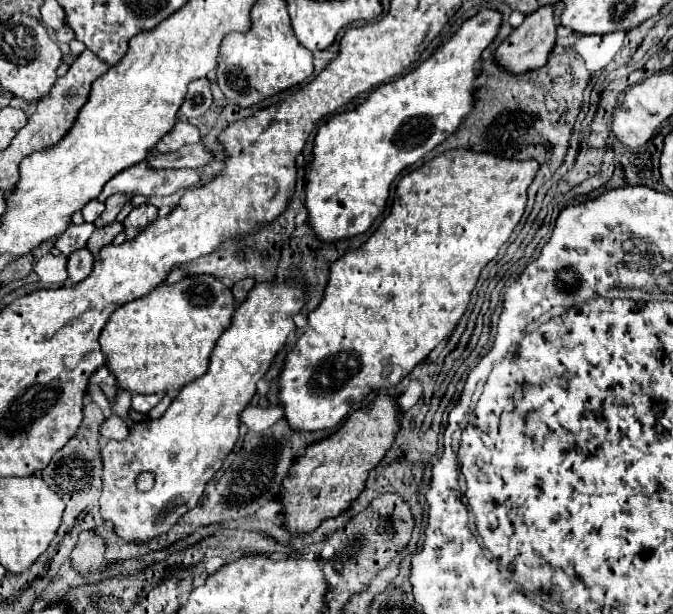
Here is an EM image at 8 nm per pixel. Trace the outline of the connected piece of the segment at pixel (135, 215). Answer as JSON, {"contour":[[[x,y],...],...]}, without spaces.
{"contour":[[[141,205],[141,207],[135,207],[127,219],[123,221],[123,227],[125,227],[125,235],[127,239],[133,239],[137,237],[149,223],[153,223],[157,219],[157,207],[155,205]]]}

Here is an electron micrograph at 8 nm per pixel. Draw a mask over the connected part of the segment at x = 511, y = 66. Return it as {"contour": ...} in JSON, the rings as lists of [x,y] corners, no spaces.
{"contour":[[[539,7],[539,11],[533,11],[525,17],[525,21],[511,31],[511,35],[497,47],[495,51],[495,63],[501,65],[509,73],[529,73],[533,69],[539,69],[547,63],[547,57],[555,45],[557,33],[555,33],[555,21],[553,21],[553,7]]]}

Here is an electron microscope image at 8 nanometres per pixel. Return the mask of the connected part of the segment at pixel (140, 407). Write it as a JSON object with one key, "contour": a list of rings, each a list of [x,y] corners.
{"contour":[[[153,393],[153,395],[135,395],[131,407],[137,413],[149,413],[161,399],[163,399],[163,395],[159,395],[159,393]]]}

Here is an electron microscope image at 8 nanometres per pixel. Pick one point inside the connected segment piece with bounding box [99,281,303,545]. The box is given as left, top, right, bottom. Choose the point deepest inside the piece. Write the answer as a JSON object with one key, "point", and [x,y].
{"point":[183,448]}

